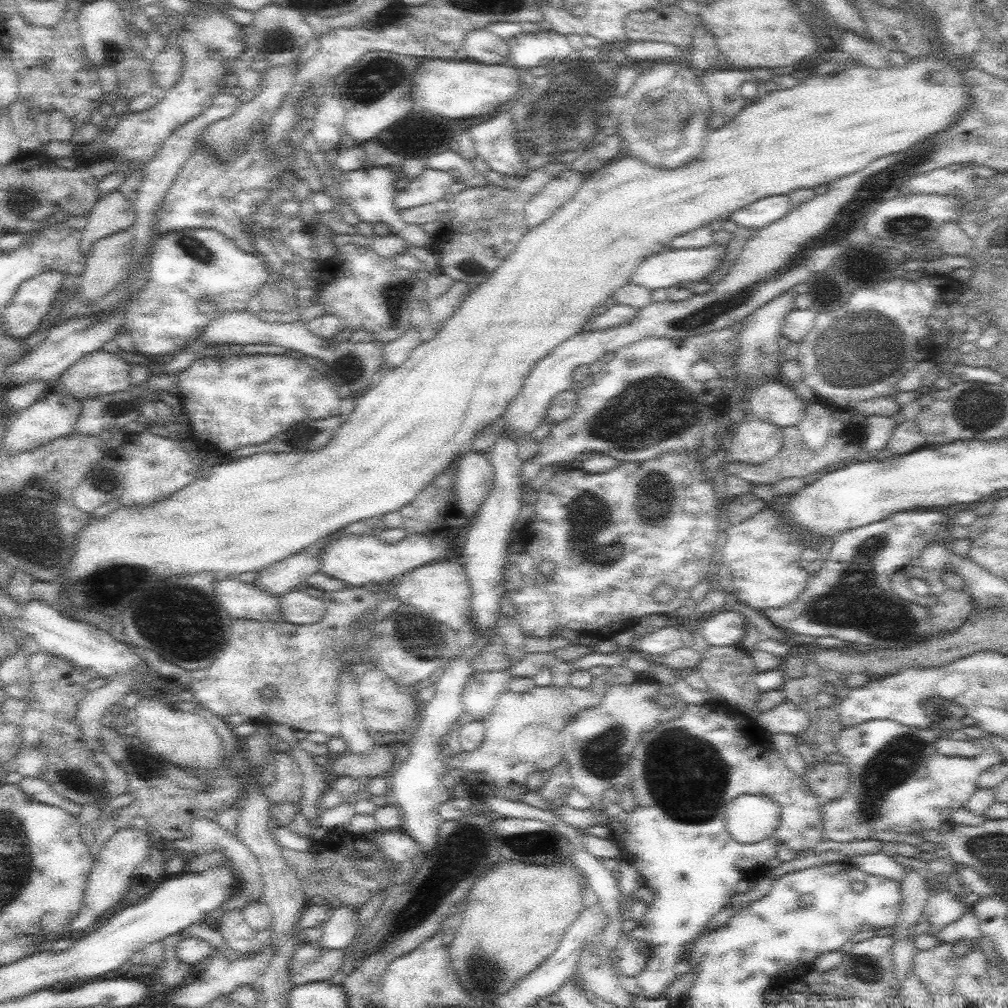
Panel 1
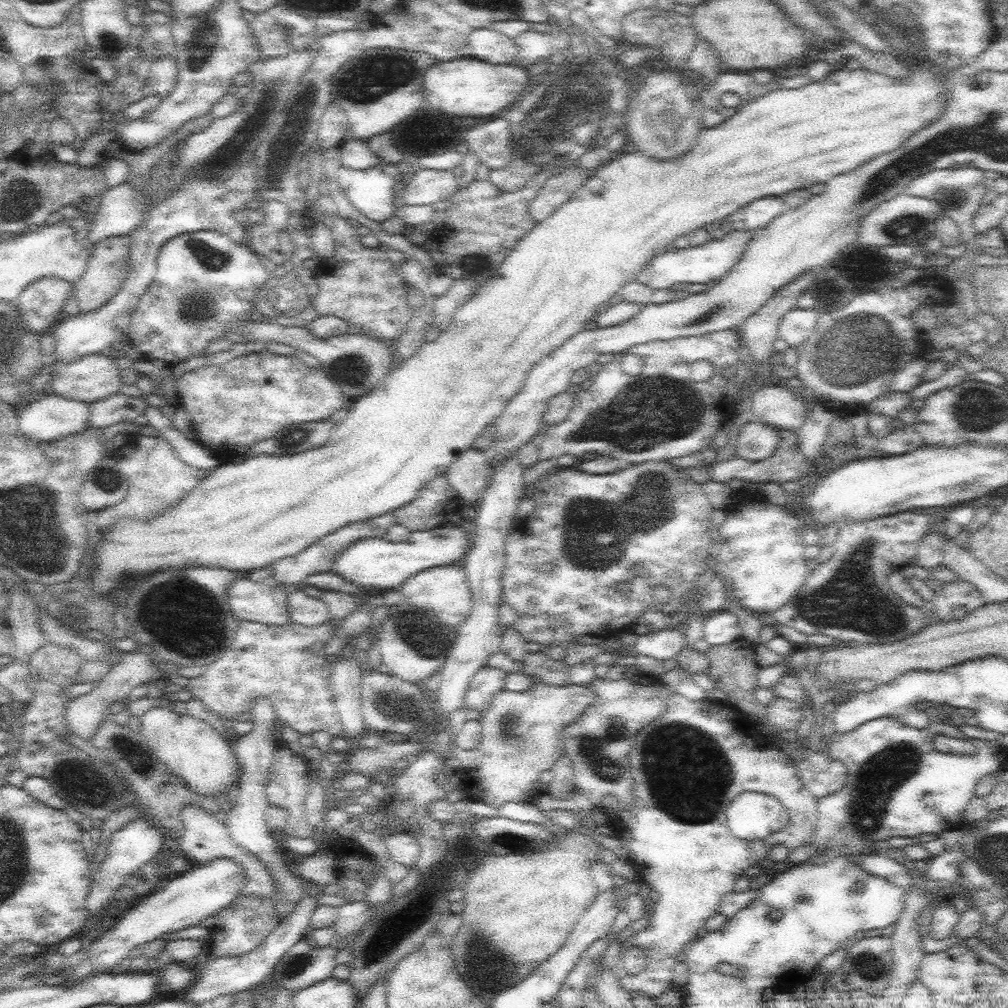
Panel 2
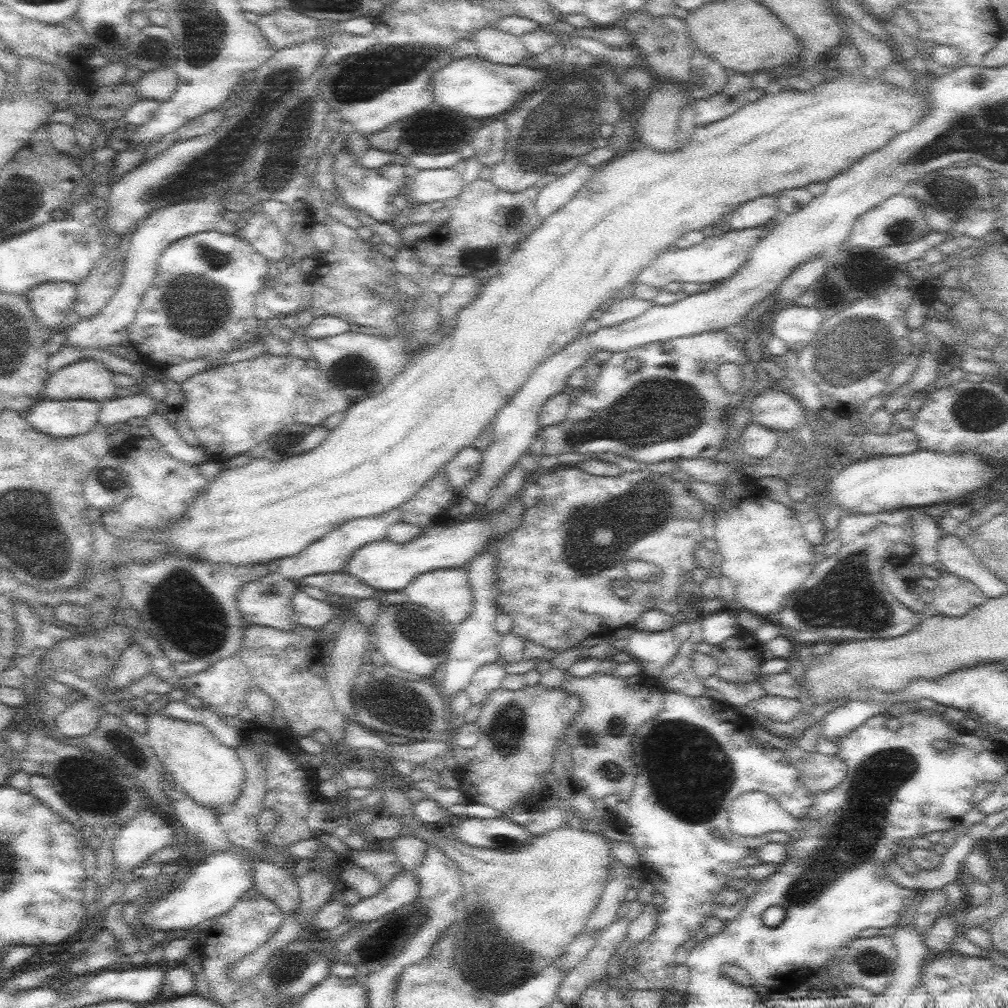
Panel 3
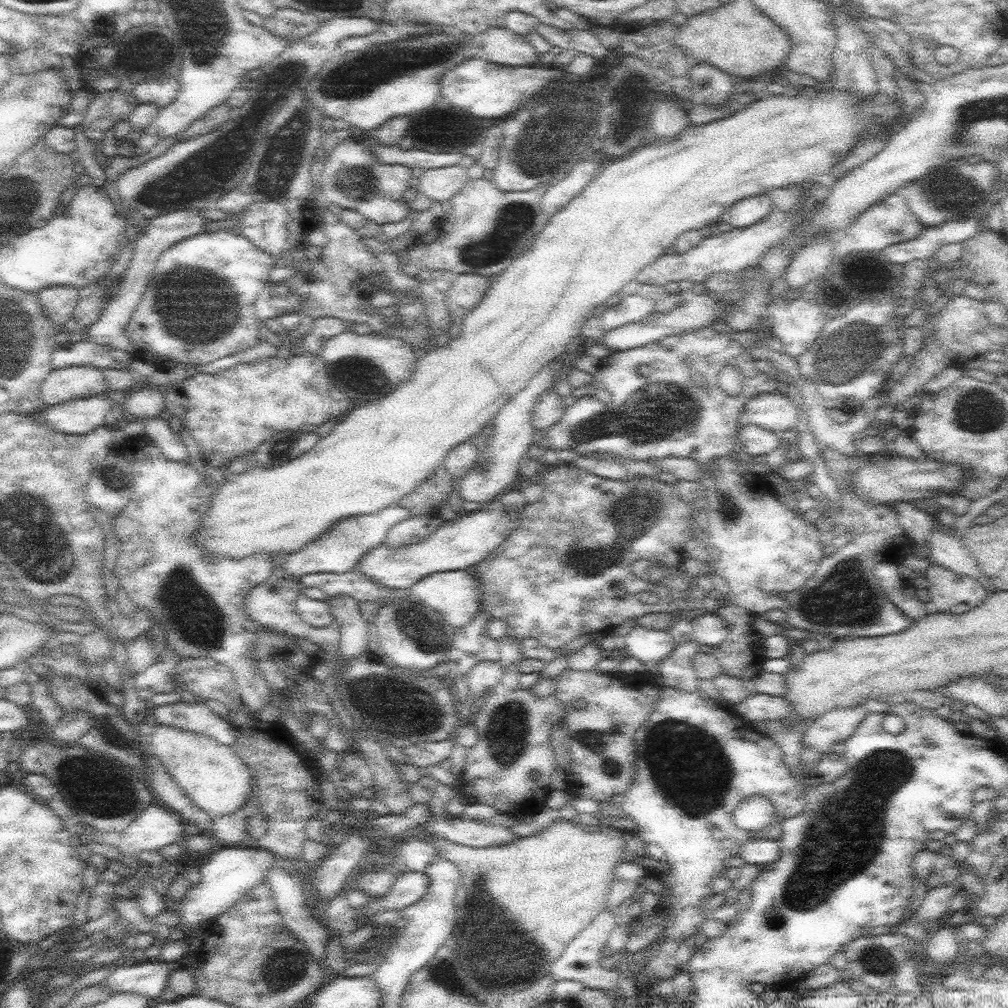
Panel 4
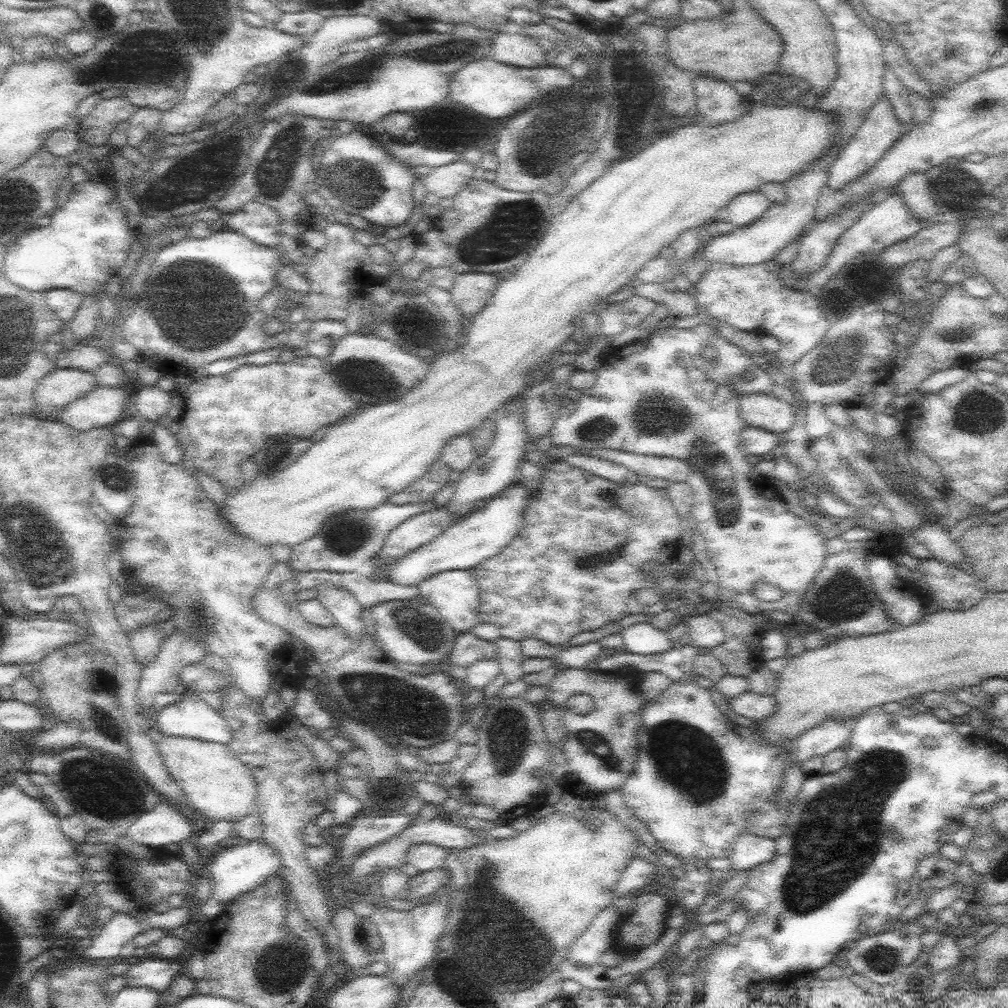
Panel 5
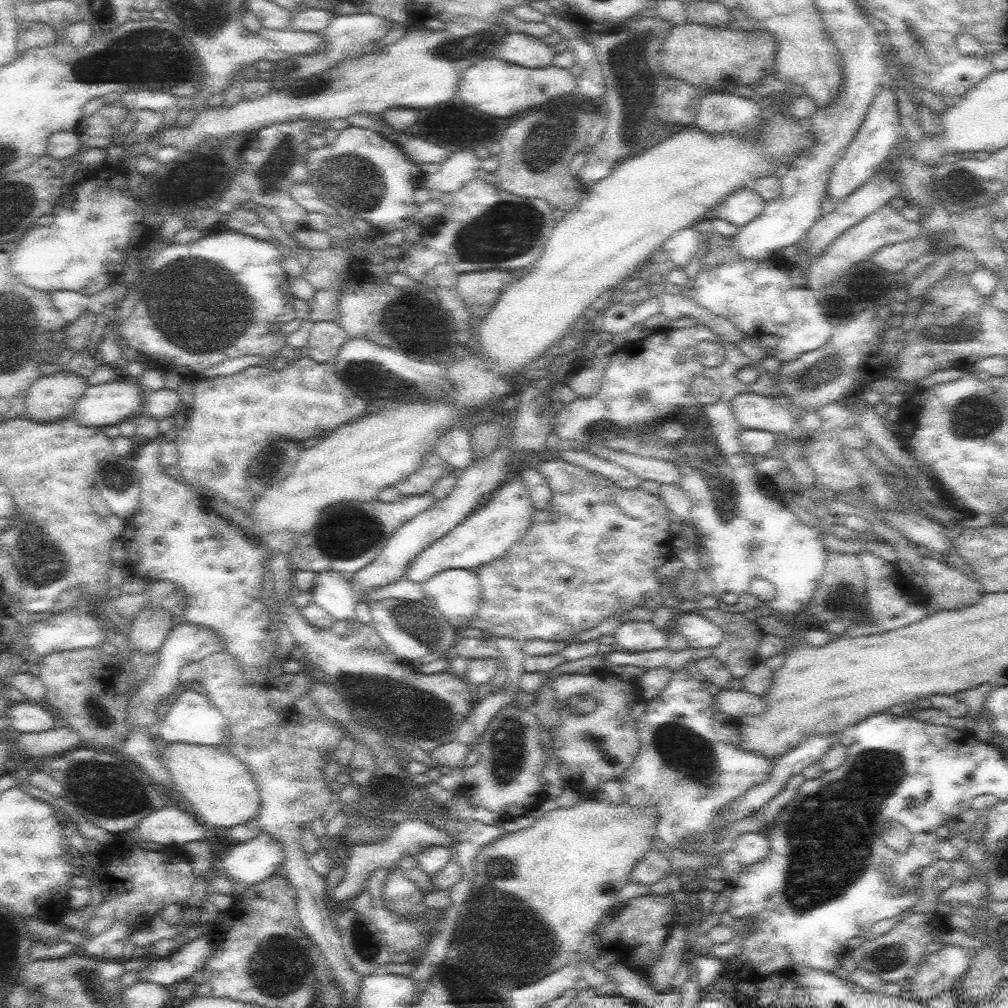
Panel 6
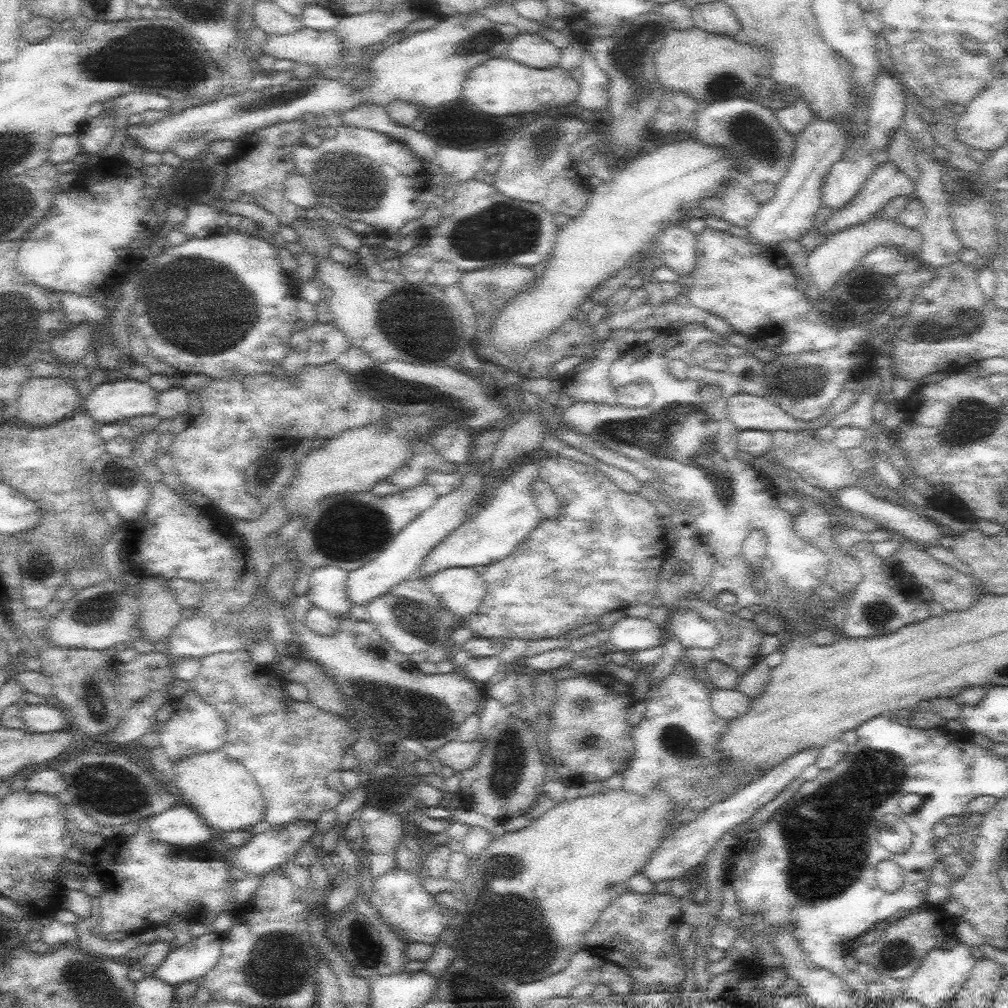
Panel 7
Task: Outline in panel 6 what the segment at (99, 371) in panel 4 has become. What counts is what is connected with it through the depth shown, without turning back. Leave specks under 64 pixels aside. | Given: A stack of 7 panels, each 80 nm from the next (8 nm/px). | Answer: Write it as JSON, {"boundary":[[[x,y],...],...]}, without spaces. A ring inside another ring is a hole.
{"boundary":[[[70,371],[42,374],[28,389],[24,418],[36,423],[54,423],[66,419],[71,416],[88,387],[87,378]]]}

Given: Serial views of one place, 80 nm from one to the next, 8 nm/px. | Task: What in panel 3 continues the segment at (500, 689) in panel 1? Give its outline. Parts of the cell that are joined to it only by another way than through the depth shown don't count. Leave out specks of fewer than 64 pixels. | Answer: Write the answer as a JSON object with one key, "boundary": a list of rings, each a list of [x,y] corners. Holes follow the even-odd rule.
{"boundary":[[[499,661],[479,666],[470,684],[465,688],[472,704],[482,706],[490,694],[503,685],[507,674],[505,666]]]}

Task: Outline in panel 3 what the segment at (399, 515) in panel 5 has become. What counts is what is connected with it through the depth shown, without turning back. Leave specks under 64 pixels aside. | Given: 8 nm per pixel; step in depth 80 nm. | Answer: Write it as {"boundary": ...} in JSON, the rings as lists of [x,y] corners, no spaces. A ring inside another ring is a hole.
{"boundary":[[[400,507],[393,508],[392,511],[384,512],[372,518],[362,518],[362,520],[346,521],[338,528],[330,531],[320,540],[313,542],[306,550],[303,550],[297,556],[288,556],[281,558],[278,572],[288,580],[302,580],[307,576],[321,575],[322,573],[342,572],[345,570],[348,561],[352,559],[354,552],[359,548],[364,548],[370,542],[378,542],[387,538],[390,527],[403,520],[403,512]]]}

